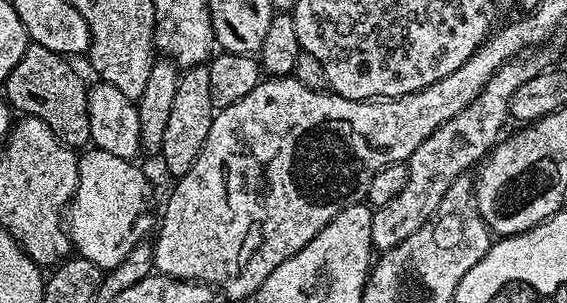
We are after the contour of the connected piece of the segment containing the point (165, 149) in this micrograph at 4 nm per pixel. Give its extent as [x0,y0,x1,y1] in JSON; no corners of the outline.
[159,65,215,179]

